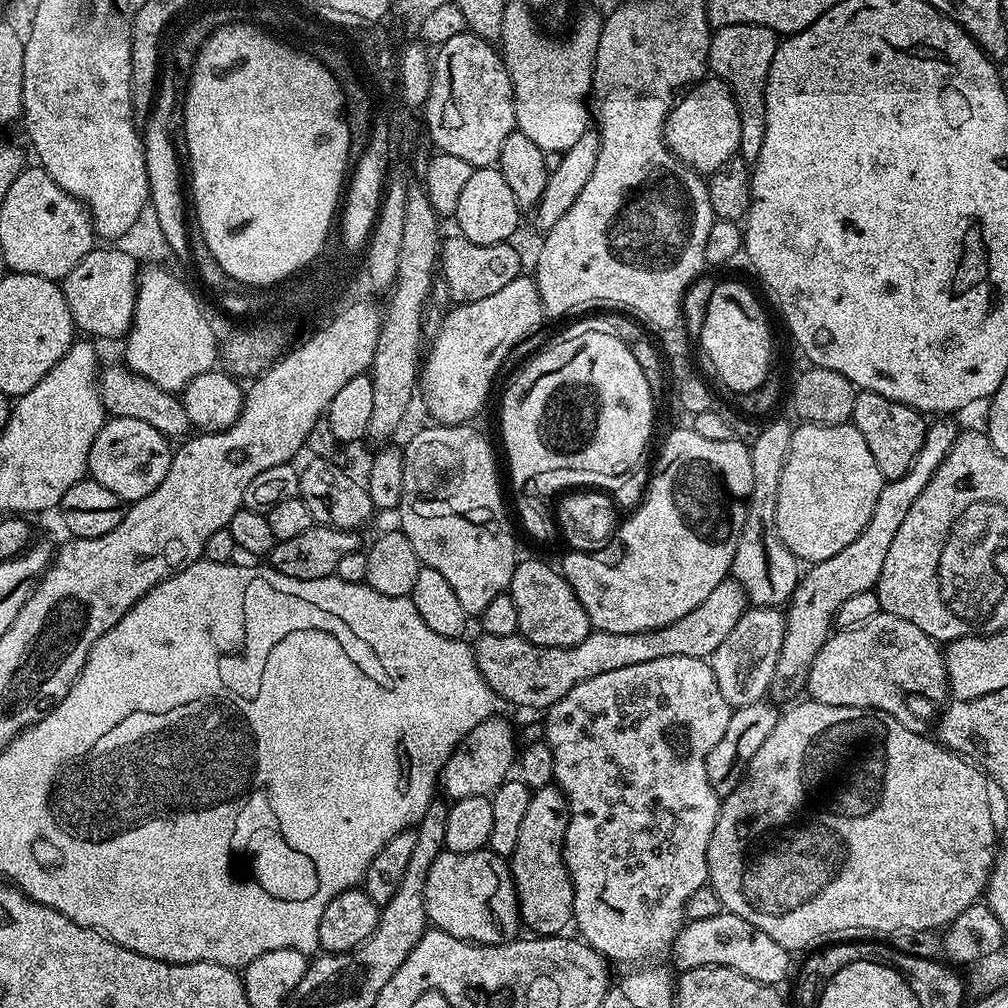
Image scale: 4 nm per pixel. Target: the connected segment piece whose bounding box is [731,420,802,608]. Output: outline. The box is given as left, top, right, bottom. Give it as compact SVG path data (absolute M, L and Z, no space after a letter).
M776 420L773 424L766 425L757 434L756 441L751 441L750 444L752 465L754 466L754 486L748 496L748 513L746 514L746 522L742 526L742 534L738 538L738 550L734 554L731 575L744 587L745 597L758 608L775 608L787 605L802 575L802 568L796 555L780 541L780 536L776 533L778 482L782 478L782 466L786 462L792 430L793 425L791 423L787 424L784 420Z

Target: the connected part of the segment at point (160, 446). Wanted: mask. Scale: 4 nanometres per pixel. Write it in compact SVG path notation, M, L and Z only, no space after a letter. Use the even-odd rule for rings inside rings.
M118 416L109 419L98 438L94 438L94 446L90 446L87 475L106 486L106 490L114 490L118 498L126 502L138 501L149 496L162 478L166 478L174 455L173 445L168 444L171 444L169 437L138 418Z

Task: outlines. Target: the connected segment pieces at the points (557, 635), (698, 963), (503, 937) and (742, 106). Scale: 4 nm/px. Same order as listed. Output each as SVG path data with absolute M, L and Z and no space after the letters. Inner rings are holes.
M521 559L514 570L510 594L518 606L519 635L532 644L547 648L569 648L593 631L590 618L578 602L559 567L551 568L544 560Z
M720 911L714 918L688 920L676 941L672 943L670 956L676 959L677 969L685 968L733 968L746 978L754 978L760 984L780 986L788 976L793 957L770 934L762 934L758 926L750 926L746 918L738 918L733 912Z
M488 848L466 854L441 852L426 874L424 901L435 927L470 944L503 944L521 935L520 903L509 861Z
M720 26L713 31L708 66L713 77L724 80L736 97L740 119L739 159L754 162L762 150L762 138L766 138L766 102L764 87L770 74L770 62L778 43L778 34L772 28L755 26Z

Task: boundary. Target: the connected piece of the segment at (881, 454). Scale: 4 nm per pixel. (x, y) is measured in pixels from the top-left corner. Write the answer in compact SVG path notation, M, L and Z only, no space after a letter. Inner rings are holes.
M863 390L856 393L851 423L866 438L866 446L870 446L870 454L874 454L874 462L878 462L885 481L902 478L910 470L914 458L918 458L918 450L922 450L928 429L925 417L909 404Z

